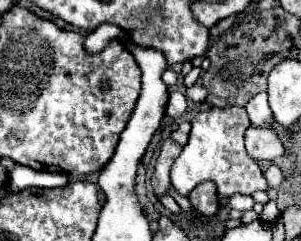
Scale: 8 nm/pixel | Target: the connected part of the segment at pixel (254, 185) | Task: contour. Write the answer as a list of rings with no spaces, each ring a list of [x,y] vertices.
[[[225,107],[225,109],[209,109],[197,113],[191,121],[189,143],[183,147],[181,155],[171,167],[171,185],[179,195],[189,197],[195,185],[203,181],[213,181],[217,187],[219,209],[227,205],[227,199],[235,193],[253,195],[255,191],[267,191],[267,179],[263,177],[257,161],[249,157],[243,143],[243,133],[249,127],[249,117],[245,107]]]

